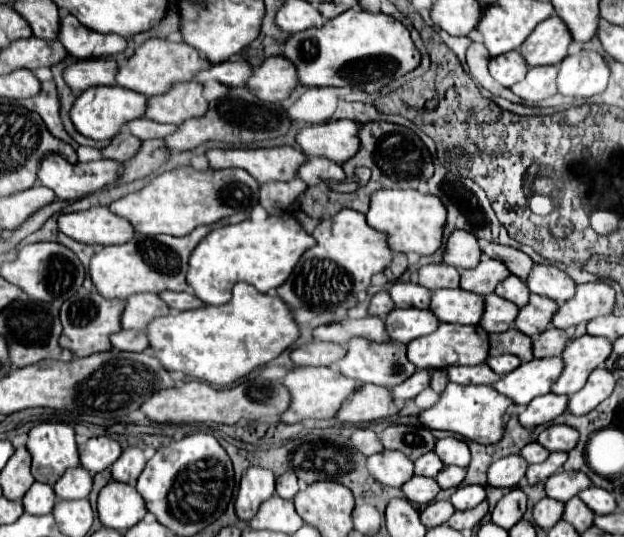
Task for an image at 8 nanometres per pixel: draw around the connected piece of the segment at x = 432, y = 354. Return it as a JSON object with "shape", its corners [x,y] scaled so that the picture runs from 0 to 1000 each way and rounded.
{"shape":[[[705,601],[702,613],[683,628],[670,628],[654,639],[654,669],[670,687],[715,687],[721,680],[766,680],[776,676],[782,665],[782,628],[769,624],[766,609],[760,605],[721,605]]]}

